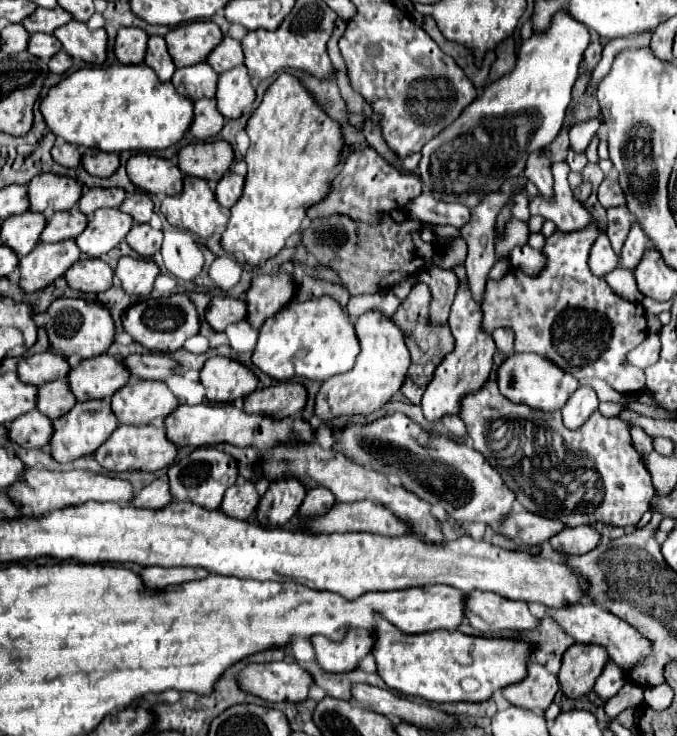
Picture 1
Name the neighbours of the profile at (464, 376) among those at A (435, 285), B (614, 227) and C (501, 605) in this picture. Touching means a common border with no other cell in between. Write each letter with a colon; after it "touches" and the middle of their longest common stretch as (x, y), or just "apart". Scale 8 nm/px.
A: touches (452, 302)
B: apart
C: apart

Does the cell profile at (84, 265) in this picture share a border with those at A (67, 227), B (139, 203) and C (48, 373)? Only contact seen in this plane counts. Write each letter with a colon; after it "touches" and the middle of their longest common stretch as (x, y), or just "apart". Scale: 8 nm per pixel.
A: apart
B: apart
C: apart

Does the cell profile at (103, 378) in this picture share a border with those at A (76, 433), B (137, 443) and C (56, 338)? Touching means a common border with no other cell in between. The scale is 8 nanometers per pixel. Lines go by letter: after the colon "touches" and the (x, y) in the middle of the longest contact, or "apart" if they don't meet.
A: touches (94, 399)
B: apart
C: touches (95, 356)

